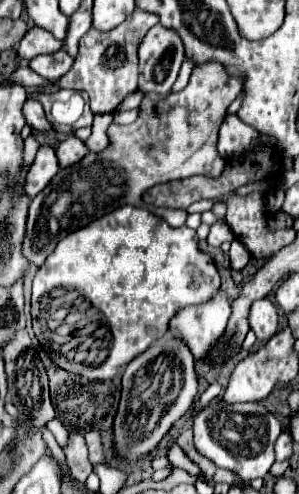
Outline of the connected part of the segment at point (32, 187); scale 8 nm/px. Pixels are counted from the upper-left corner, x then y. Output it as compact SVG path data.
M40 145L36 159L30 165L28 175L26 175L26 193L32 197L36 193L40 193L50 183L50 179L58 173L58 169L60 169L60 163L56 163L54 147L52 145Z

